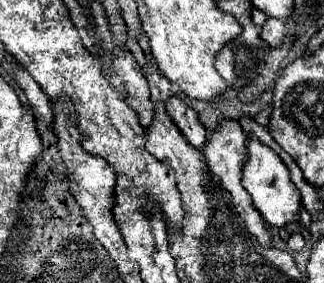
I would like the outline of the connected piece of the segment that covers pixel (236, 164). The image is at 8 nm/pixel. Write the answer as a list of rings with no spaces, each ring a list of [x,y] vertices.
[[[221,121],[221,125],[217,127],[215,133],[209,135],[205,147],[201,149],[201,153],[205,155],[205,161],[211,169],[211,173],[219,179],[219,183],[231,193],[233,197],[233,203],[237,207],[237,213],[241,215],[241,219],[245,221],[245,227],[249,229],[251,235],[257,237],[259,245],[265,245],[265,247],[271,247],[271,233],[269,229],[265,227],[265,221],[261,221],[261,215],[257,213],[257,209],[253,207],[251,203],[251,197],[247,195],[247,191],[243,189],[241,185],[241,169],[247,161],[247,149],[245,149],[245,133],[241,129],[241,125],[237,121]]]

